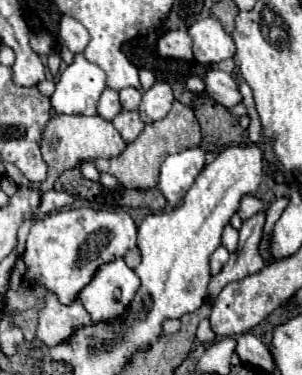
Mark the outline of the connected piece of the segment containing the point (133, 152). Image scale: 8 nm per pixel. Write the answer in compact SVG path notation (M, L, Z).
M174 102L172 110L168 112L166 118L162 118L160 122L154 122L150 126L146 126L142 130L142 134L138 136L138 140L134 140L132 144L126 146L126 150L118 156L118 158L110 158L110 160L98 160L94 162L94 166L100 172L108 172L114 178L118 178L118 182L124 188L134 188L134 190L150 190L158 186L158 174L160 174L160 166L166 160L166 156L188 150L188 148L196 148L200 144L200 126L196 122L194 110L182 102Z

